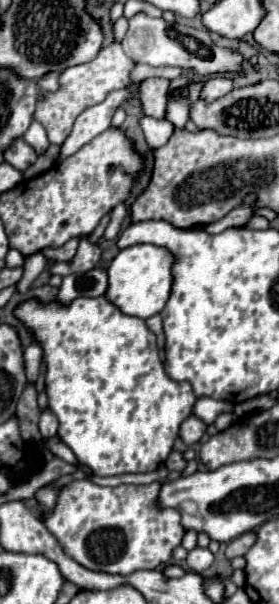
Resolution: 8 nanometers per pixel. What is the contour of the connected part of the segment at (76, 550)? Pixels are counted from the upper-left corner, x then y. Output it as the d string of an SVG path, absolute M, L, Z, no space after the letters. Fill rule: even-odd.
M89 479L71 481L65 487L61 487L55 507L49 513L45 513L43 523L49 529L49 533L57 539L61 549L85 569L103 571L109 575L129 575L141 569L157 569L159 565L165 565L171 559L173 549L181 545L181 539L185 535L185 529L181 525L181 513L177 509L163 509L159 505L161 487L161 481L153 481L149 485L119 487L99 487Z

